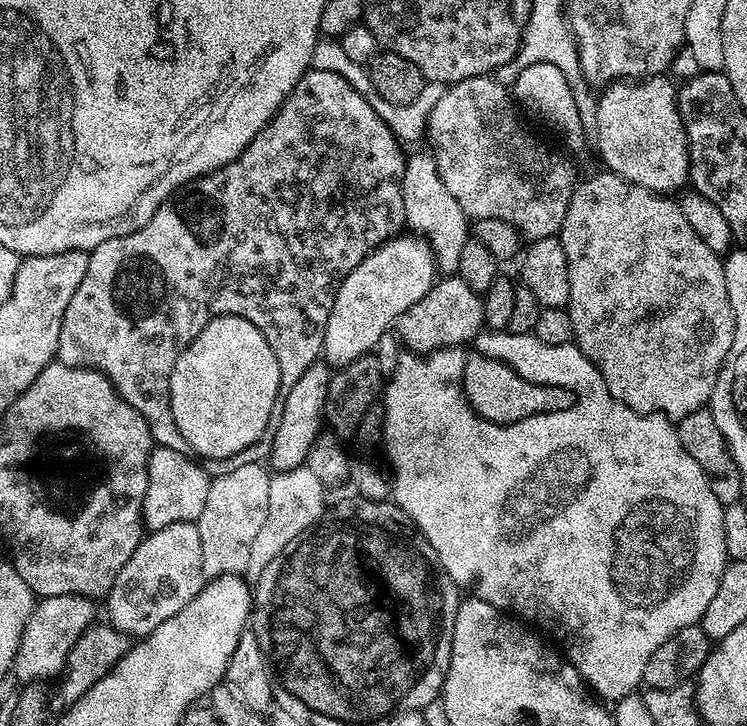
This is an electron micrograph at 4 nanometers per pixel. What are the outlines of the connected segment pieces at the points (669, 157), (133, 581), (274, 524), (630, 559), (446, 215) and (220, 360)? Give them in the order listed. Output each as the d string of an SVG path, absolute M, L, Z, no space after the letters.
M667 75L650 76L639 82L617 82L607 85L599 93L594 123L596 123L596 148L600 151L601 158L604 159L603 167L607 171L617 172L622 178L651 192L676 194L690 180L688 143L680 121L680 111L676 105L678 88L668 79Z
M191 520L174 522L165 528L149 531L140 545L130 554L130 562L122 566L122 570L114 578L112 588L106 597L108 603L107 623L123 632L129 638L149 636L166 618L174 618L182 606L186 606L202 591L206 577L202 570L202 538L198 538L198 530Z
M307 466L276 472L270 482L270 507L266 510L266 519L258 529L258 535L254 537L254 547L250 549L250 562L246 573L249 581L255 582L262 570L282 554L282 549L293 540L298 538L306 530L310 530L319 520L324 517L326 503L324 504L324 492L326 486L318 482L318 477L314 475L314 470Z
M485 330L480 335L475 336L474 339L469 340L467 344L461 344L454 348L440 348L437 352L424 355L404 354L404 357L397 362L392 376L390 372L387 377L386 387L382 392L382 403L384 406L382 448L388 451L388 460L392 463L392 472L390 468L391 495L394 497L396 507L401 508L412 519L413 524L420 529L422 535L430 542L430 546L434 546L434 550L444 567L445 577L461 590L469 588L472 591L469 593L475 599L490 602L501 612L511 614L529 625L537 624L537 626L532 626L539 629L541 633L549 632L557 640L555 643L562 649L568 663L576 667L578 674L584 679L585 685L601 701L615 702L621 700L623 696L633 695L639 689L636 687L641 687L644 684L644 671L646 670L646 662L650 662L650 654L654 654L654 650L658 650L658 646L662 646L662 642L666 642L666 638L678 634L678 630L700 621L706 606L710 606L710 598L714 598L714 590L718 590L718 582L722 578L724 568L730 563L726 554L726 534L722 530L725 505L720 504L718 498L714 498L714 490L710 490L710 482L706 482L706 474L702 474L702 466L698 466L698 462L694 462L694 458L690 458L690 454L686 454L682 442L678 442L676 424L658 412L643 413L630 410L622 402L618 402L613 398L606 386L606 382L602 378L602 374L580 353L575 343L567 344L566 346L546 346L542 342L538 342L535 336L531 334L515 336L513 332L507 330L502 332Z
M425 152L409 155L404 166L404 177L400 180L404 219L413 233L419 234L432 245L437 269L444 274L455 274L458 270L458 258L462 255L462 246L466 246L470 238L470 220L464 215L462 206L454 202L450 190L446 190L438 174L435 155Z
M234 315L212 319L171 371L171 413L189 449L201 459L221 460L256 444L265 432L274 398L282 390L280 378L278 360L252 322Z

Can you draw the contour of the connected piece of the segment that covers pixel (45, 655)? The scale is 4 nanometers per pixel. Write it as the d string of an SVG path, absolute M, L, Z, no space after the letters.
M74 594L43 597L32 609L22 630L20 645L12 659L13 677L16 676L19 683L25 684L44 682L46 678L61 675L74 642L78 642L78 638L82 638L84 631L91 628L97 619L96 608L92 604L95 603L89 597Z

